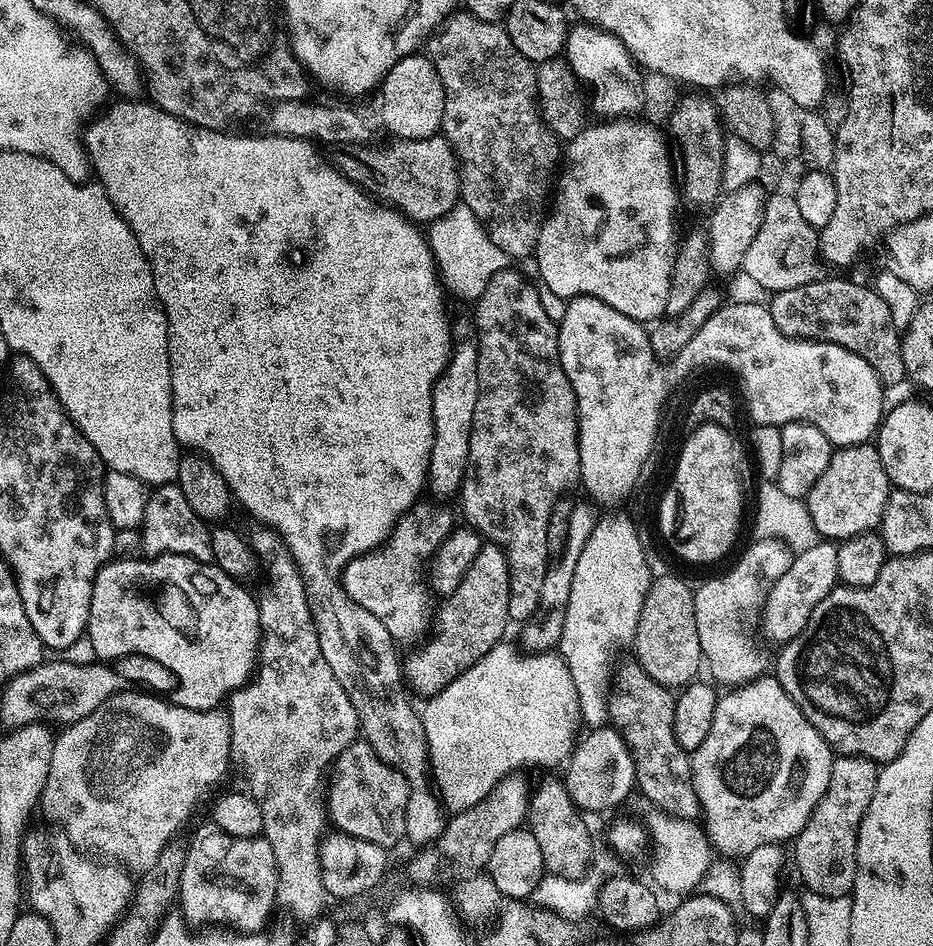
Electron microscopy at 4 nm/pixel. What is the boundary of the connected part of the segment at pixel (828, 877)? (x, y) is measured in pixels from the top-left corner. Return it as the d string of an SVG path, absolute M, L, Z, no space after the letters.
M837 755L832 761L830 786L812 811L812 817L795 837L796 860L804 888L823 896L848 896L856 883L856 851L860 823L864 821L870 798L876 793L880 777L877 761L866 756Z

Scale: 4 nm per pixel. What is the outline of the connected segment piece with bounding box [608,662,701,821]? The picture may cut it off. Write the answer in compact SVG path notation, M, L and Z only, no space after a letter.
M638 662L621 663L624 676L632 676L624 688L624 694L618 694L618 702L608 706L608 718L611 727L619 732L628 747L628 753L636 767L636 782L639 791L654 803L658 804L663 813L669 816L679 816L681 820L695 821L701 815L700 803L692 785L692 769L690 767L689 753L682 751L674 738L674 710L676 709L676 696L669 689L663 688Z

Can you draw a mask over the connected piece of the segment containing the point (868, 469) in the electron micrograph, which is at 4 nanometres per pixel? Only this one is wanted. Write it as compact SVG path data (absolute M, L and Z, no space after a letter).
M875 443L851 444L833 451L830 466L822 470L822 478L809 490L806 505L817 533L829 541L839 542L879 529L889 491L890 481Z

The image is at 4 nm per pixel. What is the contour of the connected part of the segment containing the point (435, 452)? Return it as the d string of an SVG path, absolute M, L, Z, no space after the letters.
M471 348L455 351L449 357L444 372L435 382L432 392L432 421L435 424L435 442L428 464L427 491L436 498L457 495L465 475L469 454L469 430L472 424L474 402L477 401L477 356Z

